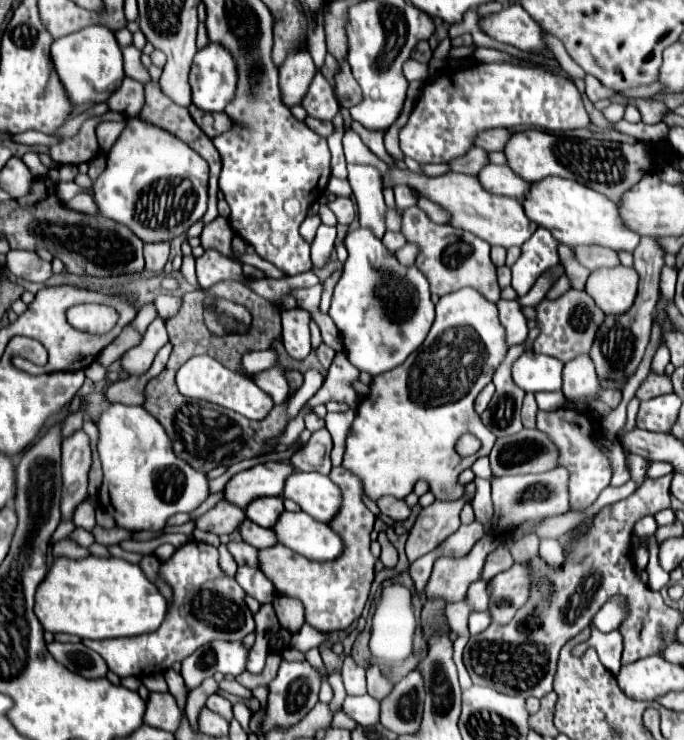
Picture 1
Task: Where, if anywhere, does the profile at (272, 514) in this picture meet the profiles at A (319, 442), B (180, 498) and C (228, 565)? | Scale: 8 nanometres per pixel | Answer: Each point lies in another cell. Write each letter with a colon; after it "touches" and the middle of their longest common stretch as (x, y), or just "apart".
A: apart
B: apart
C: apart

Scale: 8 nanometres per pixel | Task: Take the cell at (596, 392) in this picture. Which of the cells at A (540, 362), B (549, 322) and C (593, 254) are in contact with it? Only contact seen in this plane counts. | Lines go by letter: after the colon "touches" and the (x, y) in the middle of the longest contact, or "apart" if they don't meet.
A: touches (561, 377)
B: touches (576, 356)
C: apart

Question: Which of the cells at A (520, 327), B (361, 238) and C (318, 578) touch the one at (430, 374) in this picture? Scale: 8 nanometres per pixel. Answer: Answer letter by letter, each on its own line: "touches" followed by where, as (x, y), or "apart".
A: touches (501, 325)
B: touches (415, 349)
C: touches (356, 475)

